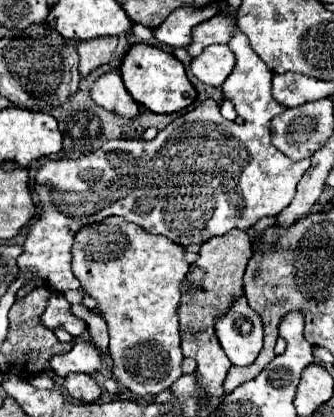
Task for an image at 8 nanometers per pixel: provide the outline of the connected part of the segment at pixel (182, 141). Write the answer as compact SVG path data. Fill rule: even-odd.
M236 31L236 35L230 39L228 45L230 45L230 49L232 49L234 55L236 55L236 67L234 67L234 71L228 75L228 79L222 83L222 93L224 93L224 99L232 101L236 113L238 113L240 117L244 117L246 123L244 123L244 125L236 125L236 123L232 123L232 121L226 121L226 119L220 115L220 107L216 105L216 101L208 99L208 101L200 103L196 109L192 109L192 111L188 111L186 115L182 115L182 117L178 117L176 121L172 121L172 123L170 123L166 129L162 129L152 141L142 141L142 139L116 139L116 141L104 143L104 147L102 147L100 151L94 151L92 155L84 155L84 157L80 157L80 159L60 159L60 161L54 161L54 159L52 159L52 161L46 161L46 163L38 169L38 173L36 173L36 195L38 195L38 205L40 205L40 217L36 219L34 227L30 227L30 231L28 231L28 235L26 235L26 243L24 243L24 253L18 257L20 287L24 285L26 273L32 273L32 275L42 277L42 279L48 283L48 287L50 287L52 291L58 291L58 293L64 293L64 291L68 291L68 289L78 289L78 291L82 291L80 281L78 281L76 275L72 273L72 265L70 265L70 261L72 261L72 243L74 243L76 233L78 233L84 225L94 223L94 219L98 221L98 219L106 219L106 217L110 217L110 215L120 215L120 217L124 217L126 221L130 221L130 223L142 227L142 229L148 231L148 233L164 235L164 237L168 237L170 241L174 241L174 243L186 247L186 245L192 245L192 243L198 243L198 245L200 245L200 243L208 241L210 237L224 235L224 233L228 233L228 231L232 231L232 229L248 229L248 227L252 227L258 219L262 219L262 217L274 217L274 215L278 215L284 207L288 207L288 203L290 203L292 197L296 195L296 185L298 185L298 181L302 179L302 175L304 175L306 169L310 167L310 159L292 161L292 159L288 159L284 153L280 153L278 149L274 151L274 145L270 143L270 121L272 121L276 115L280 115L286 107L280 105L280 103L272 97L272 91L270 91L272 71L268 71L268 67L264 65L264 61L252 51L250 41L248 41L248 37L246 37L242 31ZM124 155L128 155L134 163L124 165ZM72 219L82 219L82 221L78 221L78 225L72 225Z

